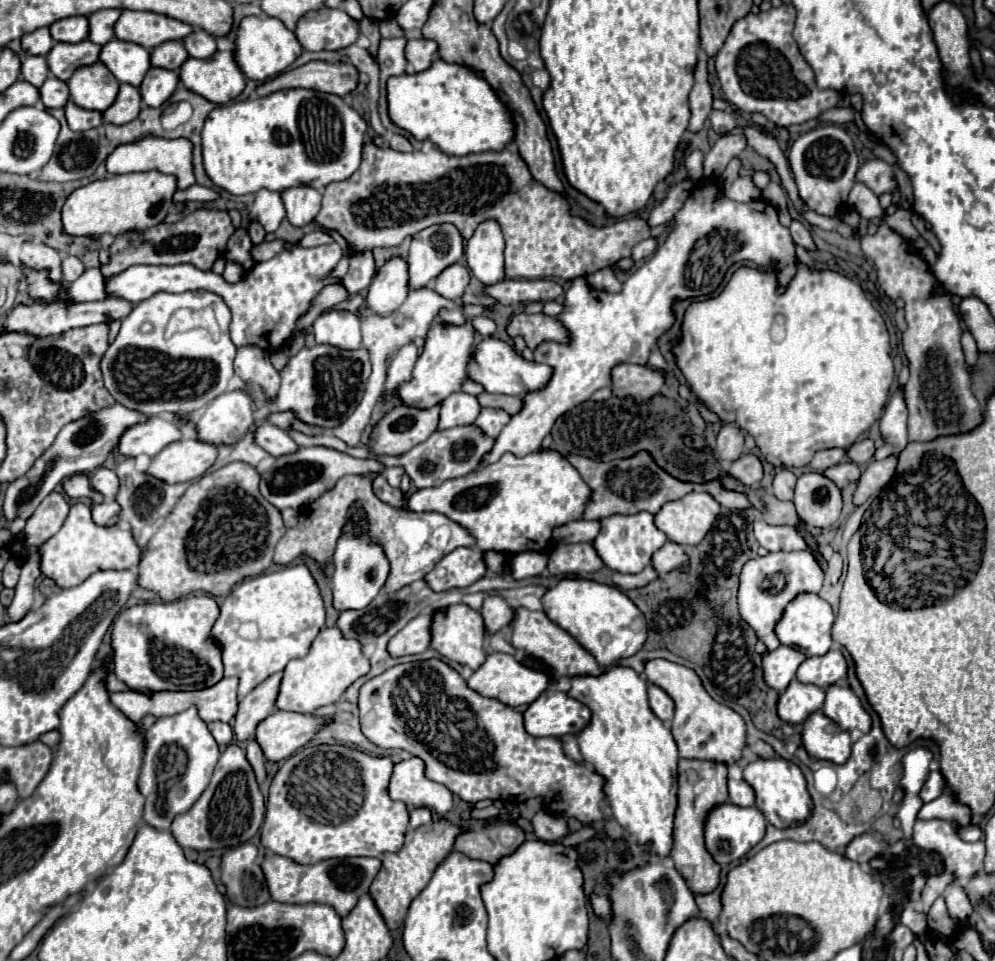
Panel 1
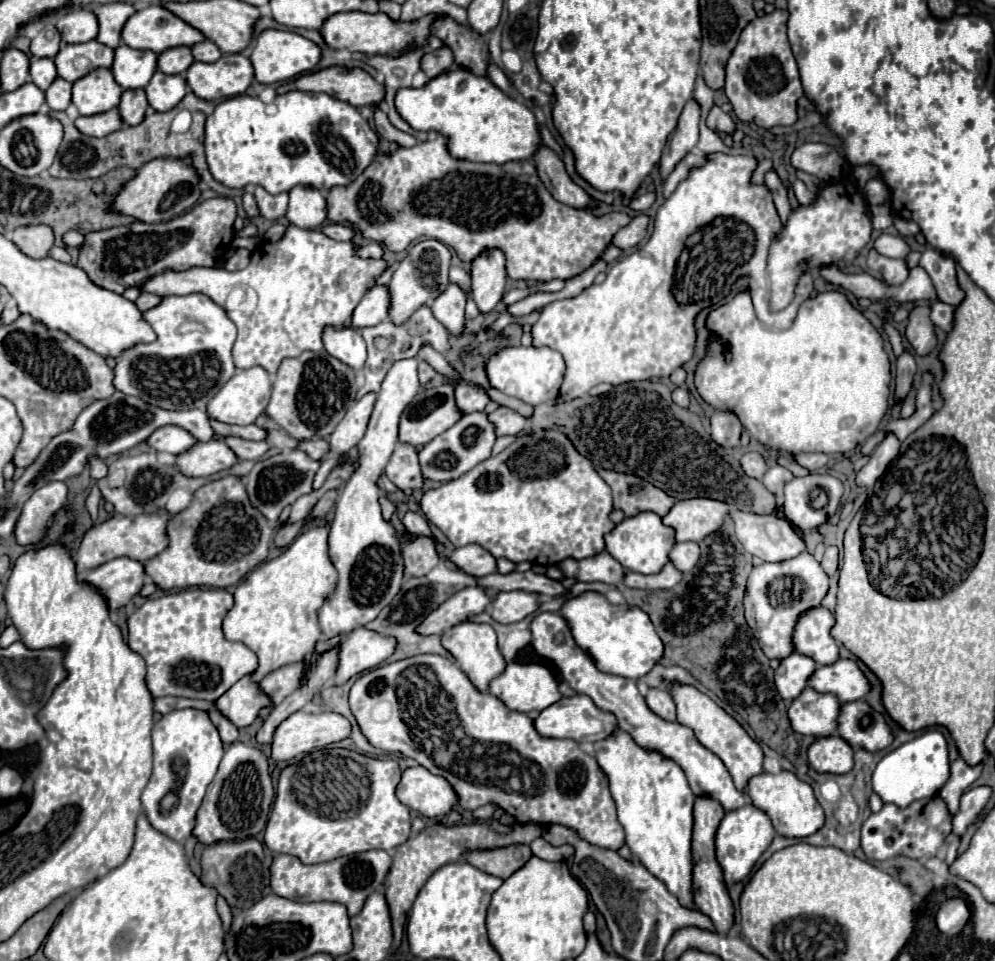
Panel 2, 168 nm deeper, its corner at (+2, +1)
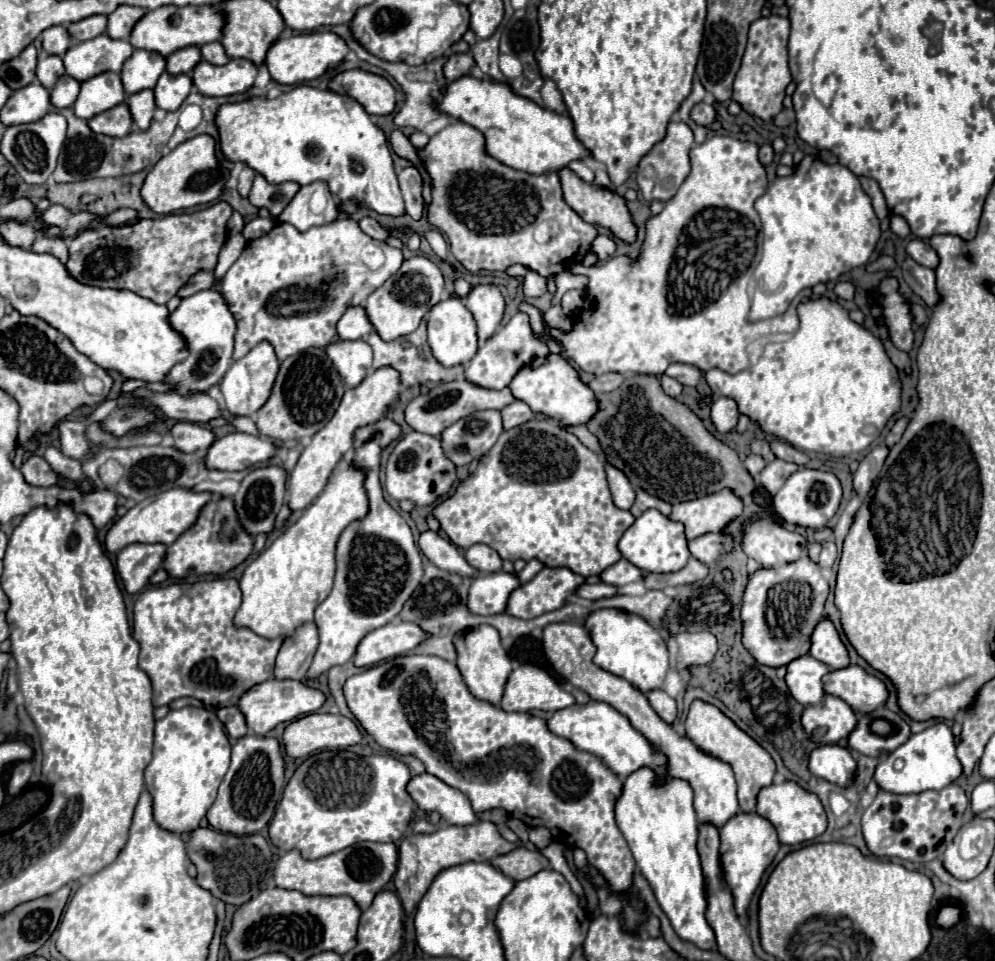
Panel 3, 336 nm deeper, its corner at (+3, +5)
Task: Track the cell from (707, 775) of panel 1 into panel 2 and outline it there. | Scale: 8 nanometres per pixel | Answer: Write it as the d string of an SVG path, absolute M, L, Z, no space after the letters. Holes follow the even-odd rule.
M703 796L701 800L695 800L695 826L693 826L693 860L695 860L695 870L693 870L693 896L699 912L703 912L707 918L711 918L715 932L717 934L727 934L733 924L735 924L735 908L729 898L725 880L723 880L723 870L715 858L715 832L725 816L721 804L709 800Z

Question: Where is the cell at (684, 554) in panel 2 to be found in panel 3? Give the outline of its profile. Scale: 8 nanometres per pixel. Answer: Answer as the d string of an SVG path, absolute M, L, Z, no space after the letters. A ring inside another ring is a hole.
M704 534L688 542L688 550L692 558L700 560L702 564L714 562L722 552L732 548L732 540L724 534Z

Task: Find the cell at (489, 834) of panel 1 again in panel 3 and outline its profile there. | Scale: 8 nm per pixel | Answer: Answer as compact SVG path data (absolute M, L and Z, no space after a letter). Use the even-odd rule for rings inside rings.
M518 846L512 852L494 858L490 864L516 882L548 868L548 860L538 850L528 850L524 846Z

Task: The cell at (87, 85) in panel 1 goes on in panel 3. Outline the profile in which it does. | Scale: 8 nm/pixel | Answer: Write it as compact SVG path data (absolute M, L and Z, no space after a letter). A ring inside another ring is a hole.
M102 72L100 76L92 76L82 82L80 94L74 102L74 112L78 118L88 120L124 100L124 88L120 82L120 74Z

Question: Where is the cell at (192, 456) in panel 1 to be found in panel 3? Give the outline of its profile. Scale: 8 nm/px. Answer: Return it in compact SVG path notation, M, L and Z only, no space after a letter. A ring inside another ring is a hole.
M232 432L216 438L206 450L206 468L210 470L246 470L258 462L266 462L276 454L276 446L258 436Z

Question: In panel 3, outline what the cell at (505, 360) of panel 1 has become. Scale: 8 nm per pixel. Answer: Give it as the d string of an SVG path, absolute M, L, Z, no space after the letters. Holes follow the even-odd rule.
M548 354L540 368L520 368L510 382L510 390L514 398L524 400L534 412L544 412L562 424L586 424L598 410L594 392L578 378L576 368L562 354Z

